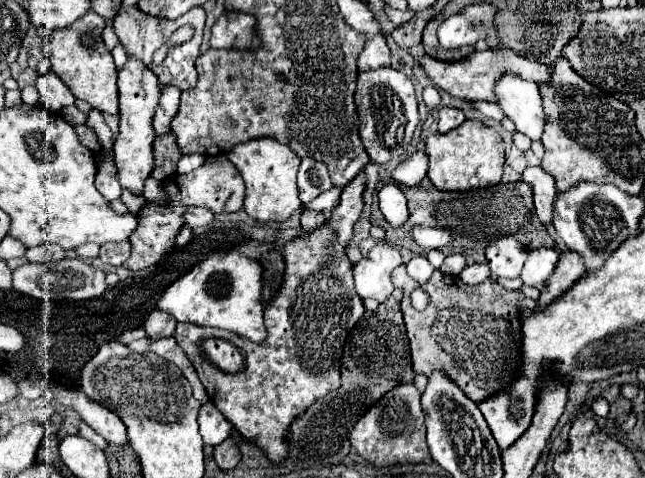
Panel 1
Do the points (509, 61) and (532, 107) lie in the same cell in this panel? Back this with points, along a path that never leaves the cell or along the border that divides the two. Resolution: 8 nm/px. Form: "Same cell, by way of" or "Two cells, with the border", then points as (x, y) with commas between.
Two cells, with the border (498, 104), (496, 84), (503, 77), (506, 77), (508, 74), (513, 74), (514, 76), (524, 79), (525, 81), (536, 83), (539, 86)

